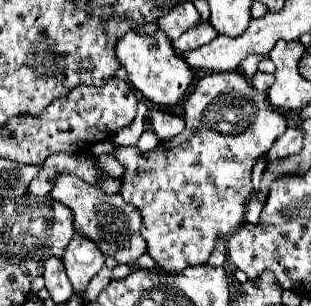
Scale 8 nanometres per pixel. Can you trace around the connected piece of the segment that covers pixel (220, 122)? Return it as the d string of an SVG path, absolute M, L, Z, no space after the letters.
M213 72L213 74L201 76L199 82L195 84L195 88L187 94L187 98L185 98L185 102L183 102L183 118L185 118L185 130L183 130L181 134L177 134L175 138L161 142L155 150L143 154L143 152L137 150L135 146L119 146L117 152L115 152L115 158L117 158L121 164L125 164L125 168L127 168L125 174L123 174L123 178L121 178L123 184L121 184L121 192L119 192L119 194L123 196L125 202L131 202L133 206L137 206L137 208L141 210L141 216L143 216L141 234L143 234L143 238L147 240L147 246L149 246L147 254L157 262L157 266L159 266L161 270L171 272L171 274L173 274L173 272L183 272L183 270L189 268L189 266L205 264L205 262L209 260L213 248L215 248L217 236L219 236L219 234L229 236L233 230L241 228L241 224L243 224L243 214L245 214L245 204L247 204L247 200L249 200L251 194L253 194L253 184L251 184L251 170L253 170L253 164L255 164L255 160L257 160L261 154L265 154L265 152L273 146L273 142L279 138L279 134L283 134L283 132L287 130L287 118L285 118L277 108L273 108L273 106L269 104L267 94L257 92L257 90L247 82L247 78L245 78L243 74L239 74L239 72Z

